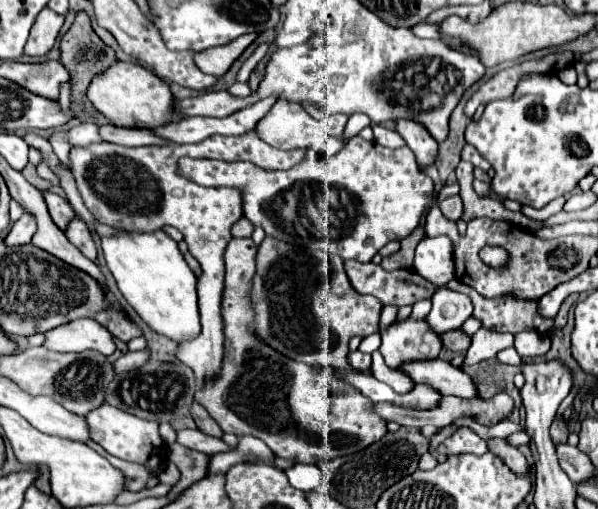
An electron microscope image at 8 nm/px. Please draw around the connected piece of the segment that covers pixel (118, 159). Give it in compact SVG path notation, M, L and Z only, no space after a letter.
M251 129L239 137L213 135L201 143L195 143L195 145L169 143L169 145L147 145L147 147L123 147L123 145L115 145L115 143L95 143L95 145L87 145L87 147L71 147L69 163L67 165L61 163L61 167L73 175L85 207L95 215L95 219L99 223L115 227L115 229L137 231L137 233L145 233L145 231L151 233L165 225L171 225L183 233L185 243L189 245L189 253L199 261L199 265L203 269L203 275L197 281L201 333L191 343L181 343L177 349L177 355L179 355L179 361L187 363L195 371L197 385L203 383L203 379L211 379L211 375L215 375L215 371L219 371L219 359L223 359L223 319L219 315L219 303L221 303L221 293L223 293L223 275L225 275L223 255L225 255L225 247L233 239L231 227L235 225L235 221L239 221L243 217L243 213L241 213L239 191L229 189L229 187L203 187L203 185L193 183L189 177L179 173L179 159L185 155L191 159L251 161L251 163L255 163L259 167L267 167L267 169L291 169L305 157L305 153L307 153L307 149L283 151L283 149L271 147L269 143L265 143L259 137L257 129Z

